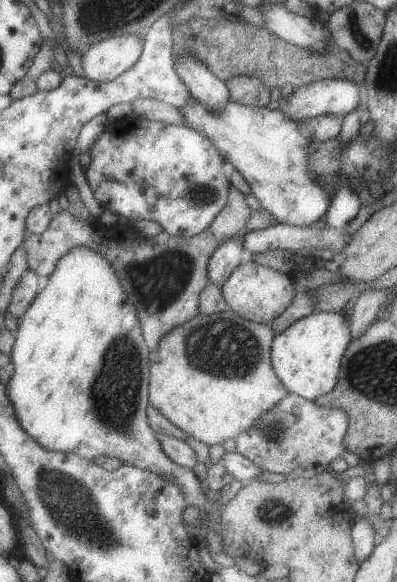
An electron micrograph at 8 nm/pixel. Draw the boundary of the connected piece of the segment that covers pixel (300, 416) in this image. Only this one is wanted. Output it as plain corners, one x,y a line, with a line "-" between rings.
290,392
272,411
266,412
256,426
234,439
237,445
235,451
251,459
263,471
280,473
288,480
308,479
330,469
331,463
338,458
346,458
351,467
358,467
363,463
359,455
350,452
345,446
348,430
349,415
343,409
327,408
317,404
315,400

